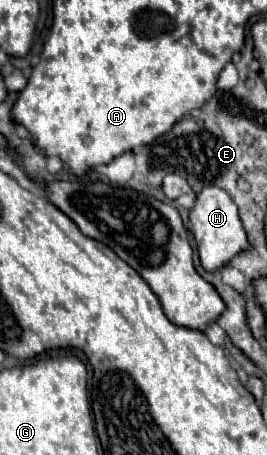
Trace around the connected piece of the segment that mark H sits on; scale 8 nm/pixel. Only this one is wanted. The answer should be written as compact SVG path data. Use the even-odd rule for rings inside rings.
M204 187L196 195L196 205L190 211L190 223L192 223L190 229L192 229L194 241L198 245L198 255L206 271L220 271L230 263L232 257L250 249L246 231L238 217L238 207L230 199L230 195L220 187Z

